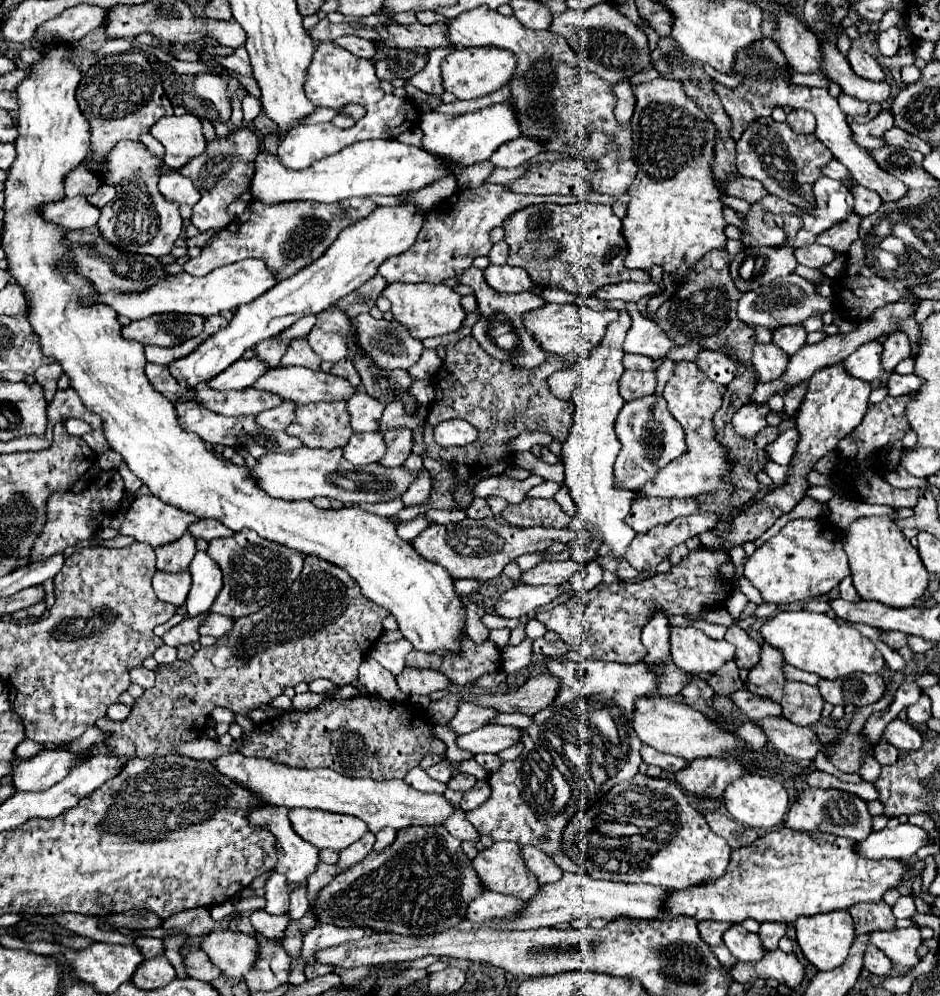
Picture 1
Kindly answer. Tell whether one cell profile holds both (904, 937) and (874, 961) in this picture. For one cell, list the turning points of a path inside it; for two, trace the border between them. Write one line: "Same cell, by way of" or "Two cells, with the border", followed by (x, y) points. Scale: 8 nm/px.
Two cells, with the border (870, 943), (880, 948), (881, 952), (886, 957), (889, 957), (889, 960), (896, 968)

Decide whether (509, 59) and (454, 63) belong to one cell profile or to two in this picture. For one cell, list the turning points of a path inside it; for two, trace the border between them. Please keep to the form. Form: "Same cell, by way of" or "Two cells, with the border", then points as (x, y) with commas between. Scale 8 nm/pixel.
Same cell, by way of (460, 73)

